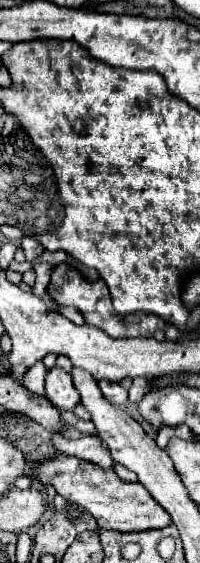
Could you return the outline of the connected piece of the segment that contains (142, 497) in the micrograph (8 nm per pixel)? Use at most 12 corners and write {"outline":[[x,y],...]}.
{"outline":[[58,453],[36,479],[86,507],[100,529],[172,525],[142,487]]}

